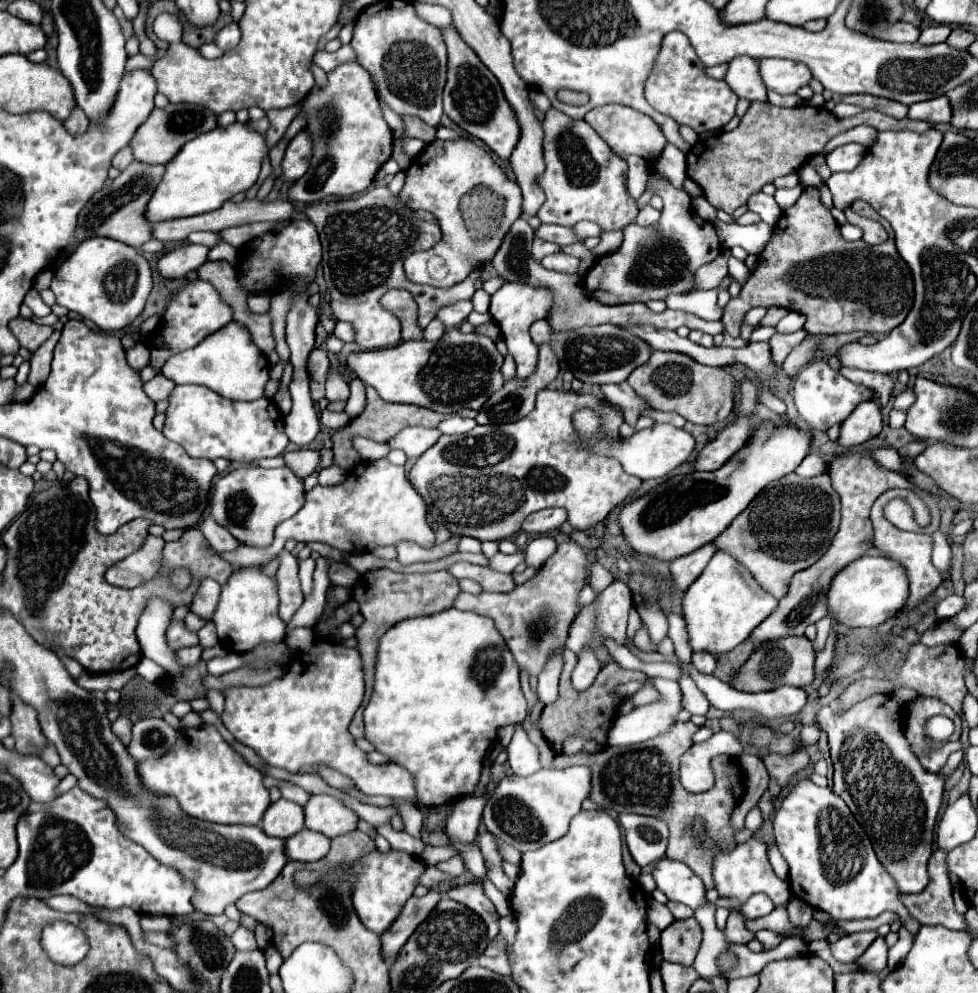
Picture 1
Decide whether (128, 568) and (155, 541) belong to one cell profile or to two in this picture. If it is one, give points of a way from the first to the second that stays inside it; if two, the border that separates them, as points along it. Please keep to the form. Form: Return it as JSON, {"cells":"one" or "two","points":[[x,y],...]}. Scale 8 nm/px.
{"cells":"one","points":[[144,561]]}

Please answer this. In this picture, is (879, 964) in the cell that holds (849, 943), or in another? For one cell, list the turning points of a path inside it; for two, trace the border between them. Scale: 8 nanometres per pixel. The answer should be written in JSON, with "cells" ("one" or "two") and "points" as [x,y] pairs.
{"cells":"two","points":[[857,963],[862,954],[870,947],[870,944],[879,936]]}

